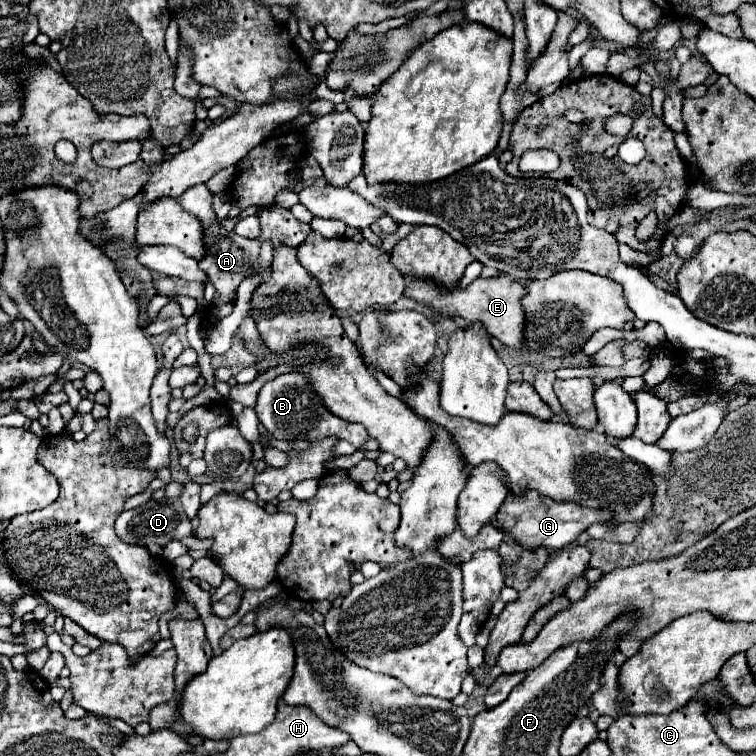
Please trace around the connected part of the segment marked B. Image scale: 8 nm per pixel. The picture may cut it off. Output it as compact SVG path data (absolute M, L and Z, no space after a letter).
M302 373L278 375L276 379L264 383L260 393L258 393L258 401L256 401L254 409L256 409L256 415L258 415L260 423L276 439L284 439L284 441L304 439L304 437L306 439L324 439L328 435L336 435L336 437L346 439L348 443L352 443L356 449L360 449L370 439L366 427L362 427L358 423L344 421L344 419L332 415L322 405L318 395L314 395L314 391L310 391L310 387L308 387Z

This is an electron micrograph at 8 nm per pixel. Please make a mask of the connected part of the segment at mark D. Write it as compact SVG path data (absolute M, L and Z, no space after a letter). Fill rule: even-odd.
M158 499L158 501L148 501L136 509L130 509L130 511L124 511L116 517L116 523L114 523L114 529L116 529L116 535L126 541L126 543L134 543L134 545L142 545L142 547L148 547L152 543L164 547L168 545L170 541L176 539L182 539L182 537L188 537L192 535L192 525L190 525L190 519L186 519L186 515L182 515L182 507L178 503L178 499Z

